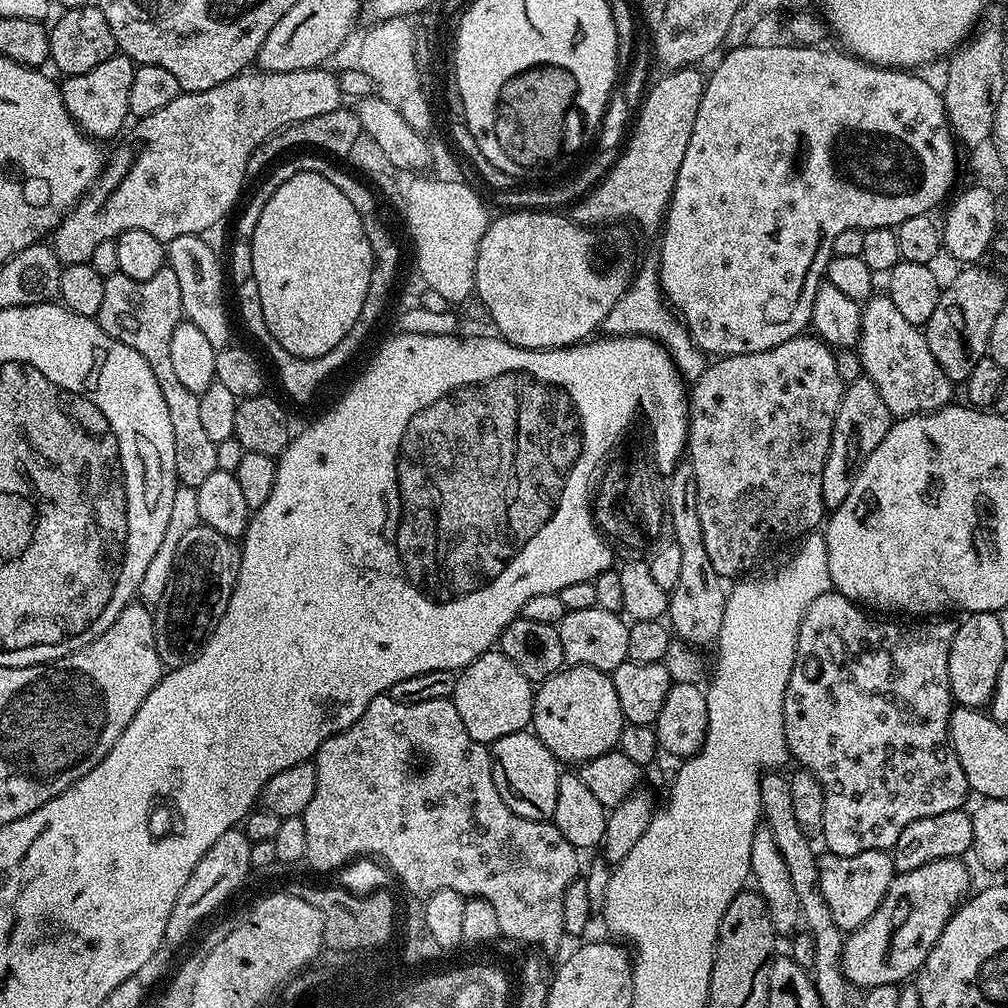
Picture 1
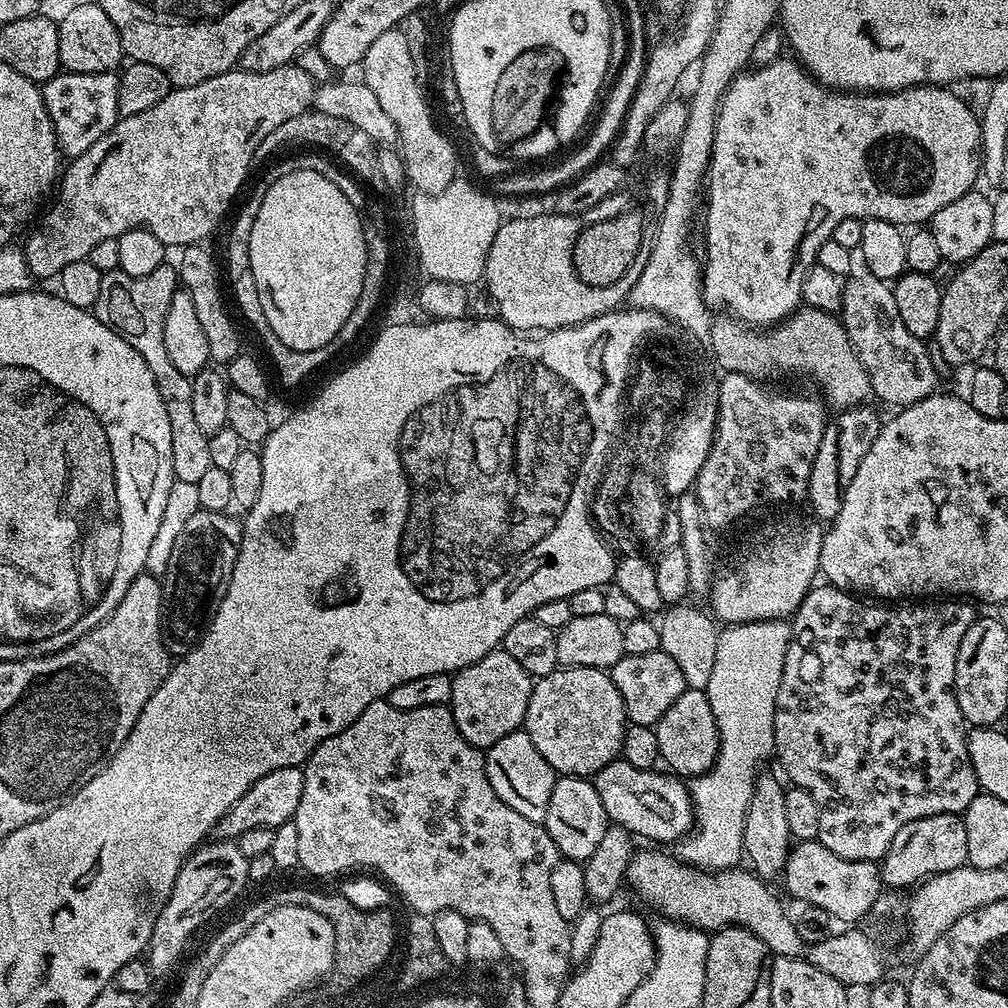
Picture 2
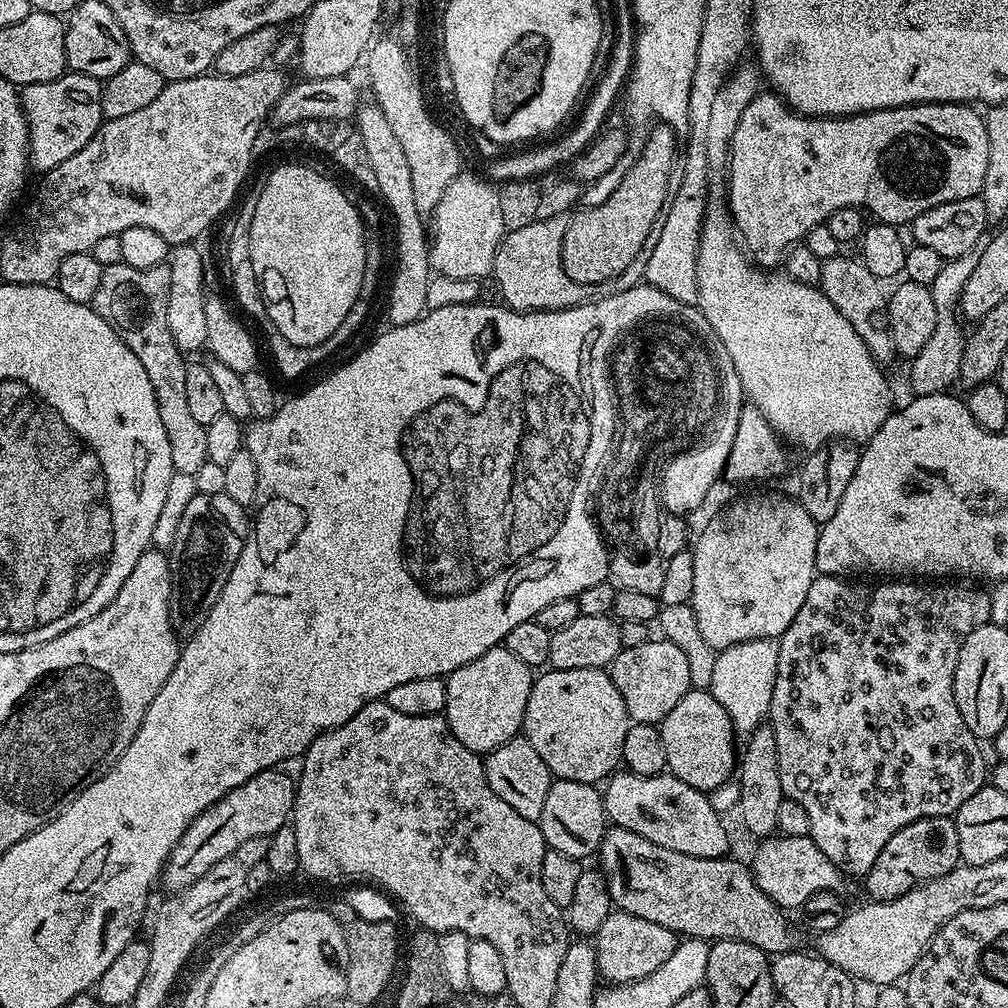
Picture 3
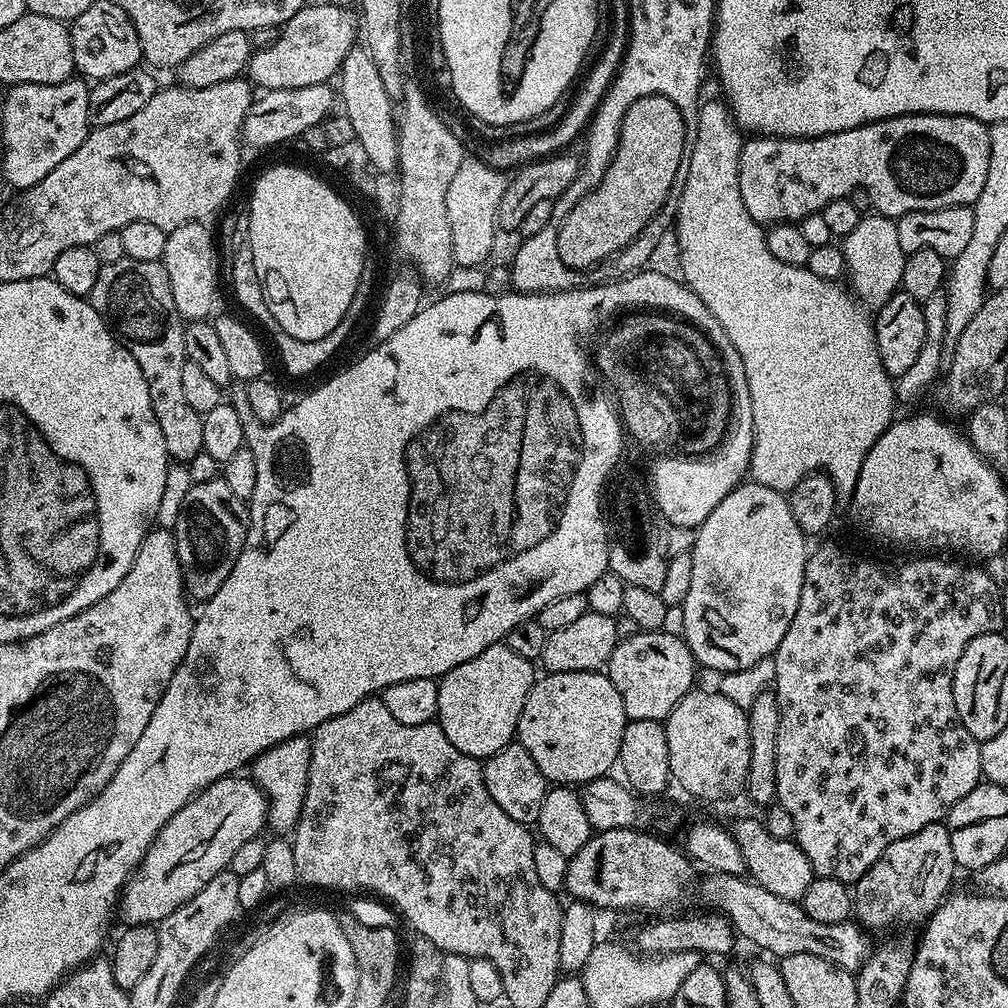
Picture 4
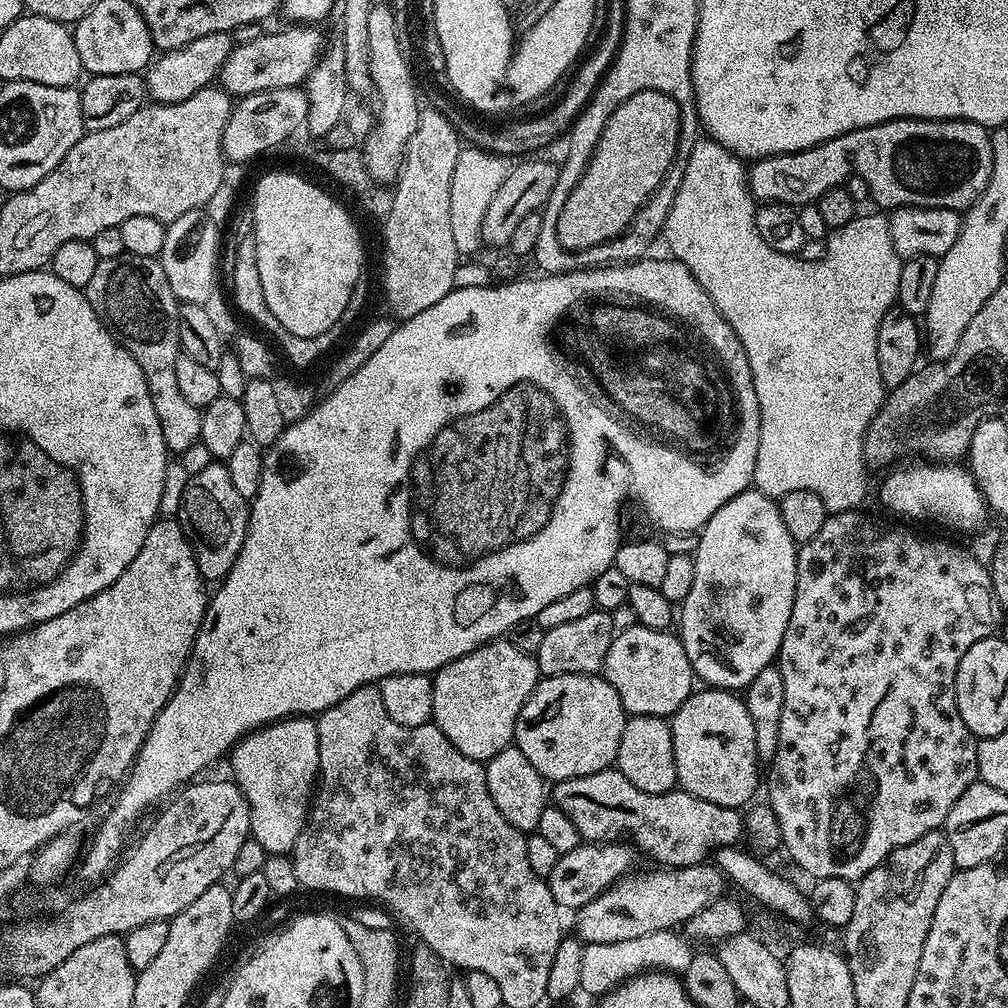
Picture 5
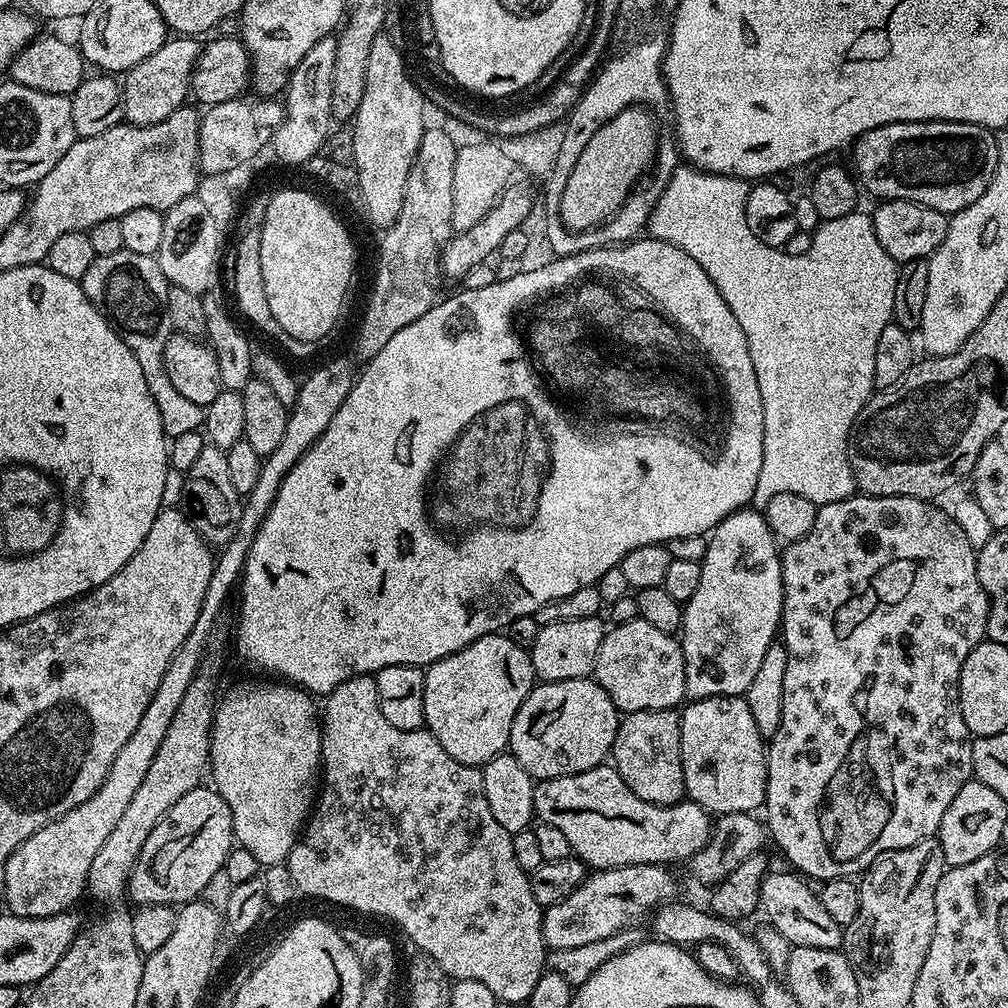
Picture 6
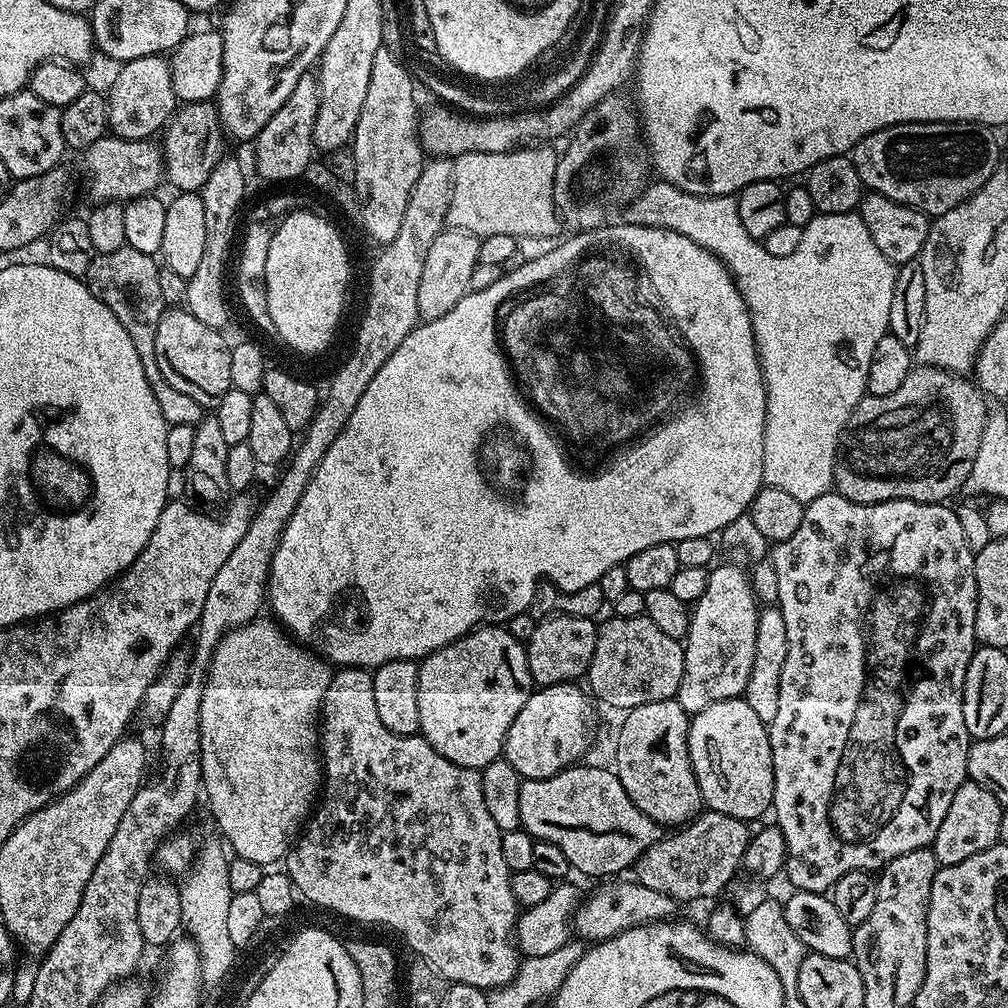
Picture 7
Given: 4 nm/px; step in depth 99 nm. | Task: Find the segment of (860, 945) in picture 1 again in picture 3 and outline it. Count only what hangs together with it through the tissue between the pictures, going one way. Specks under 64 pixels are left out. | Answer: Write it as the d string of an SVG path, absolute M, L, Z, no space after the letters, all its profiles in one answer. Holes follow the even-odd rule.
M615 826L605 831L598 849L599 856L599 871L604 873L613 905L621 912L646 918L646 922L658 922L658 926L666 926L666 930L684 938L709 942L741 940L750 942L750 946L758 946L758 950L769 954L791 952L797 947L796 936L784 917L787 916L785 909L779 908L769 896L762 894L751 867L745 861L743 864L742 861L732 860L728 856L711 860L678 854L678 850L666 850L666 846L658 846L658 842L650 842L650 838L642 838L642 834L634 834L634 830Z

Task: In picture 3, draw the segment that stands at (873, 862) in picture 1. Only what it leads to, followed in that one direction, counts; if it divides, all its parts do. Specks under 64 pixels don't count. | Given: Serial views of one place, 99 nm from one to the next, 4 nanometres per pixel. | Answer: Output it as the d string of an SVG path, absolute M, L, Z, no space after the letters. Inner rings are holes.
M783 834L773 835L759 841L756 853L750 859L752 875L756 877L756 884L772 899L779 908L791 910L803 909L805 902L819 891L836 892L839 889L842 873L839 868L818 850L812 837L807 836L785 836Z

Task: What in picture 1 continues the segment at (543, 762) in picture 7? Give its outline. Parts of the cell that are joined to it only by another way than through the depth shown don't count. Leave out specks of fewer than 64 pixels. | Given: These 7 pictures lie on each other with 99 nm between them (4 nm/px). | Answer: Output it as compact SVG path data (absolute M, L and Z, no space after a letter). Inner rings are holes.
M590 666L561 668L535 689L532 698L531 731L564 766L579 766L613 751L620 743L625 723L611 675Z

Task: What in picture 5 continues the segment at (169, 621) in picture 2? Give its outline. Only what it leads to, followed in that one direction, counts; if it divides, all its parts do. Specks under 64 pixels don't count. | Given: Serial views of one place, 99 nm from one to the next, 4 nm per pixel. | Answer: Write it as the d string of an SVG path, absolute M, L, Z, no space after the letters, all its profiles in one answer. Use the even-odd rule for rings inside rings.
M214 462L206 466L206 470L188 478L181 498L178 523L192 546L196 565L205 581L223 580L234 566L248 533L249 511L249 501L244 500L234 482L230 482L227 463Z

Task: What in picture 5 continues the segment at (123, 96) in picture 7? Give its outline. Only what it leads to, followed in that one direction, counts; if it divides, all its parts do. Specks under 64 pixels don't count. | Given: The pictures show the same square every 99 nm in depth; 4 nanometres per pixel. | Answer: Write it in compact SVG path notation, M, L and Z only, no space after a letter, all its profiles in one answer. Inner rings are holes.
M219 32L194 38L194 42L190 42L185 48L157 55L146 69L147 95L155 103L173 104L190 98L190 94L198 94L198 90L209 87L219 77L222 66L230 58L233 47L233 33Z

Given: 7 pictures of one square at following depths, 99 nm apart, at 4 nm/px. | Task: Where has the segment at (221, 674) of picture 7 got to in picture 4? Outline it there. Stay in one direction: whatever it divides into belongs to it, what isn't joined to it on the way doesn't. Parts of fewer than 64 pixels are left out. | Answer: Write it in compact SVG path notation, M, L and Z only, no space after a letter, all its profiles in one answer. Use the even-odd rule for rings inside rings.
M303 735L275 744L273 748L266 749L262 755L252 761L250 776L268 799L266 824L269 829L273 828L276 831L273 833L288 834L295 829L298 818L302 814L302 806L306 798L311 757L311 739L307 735Z

